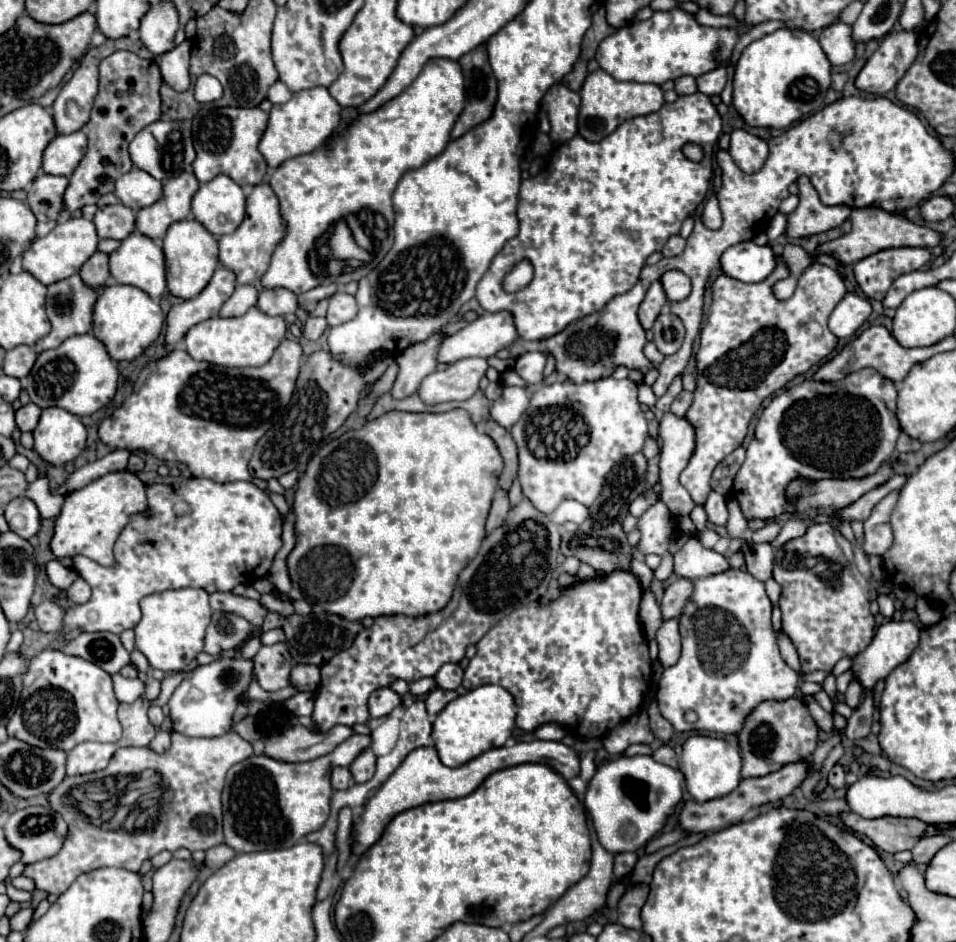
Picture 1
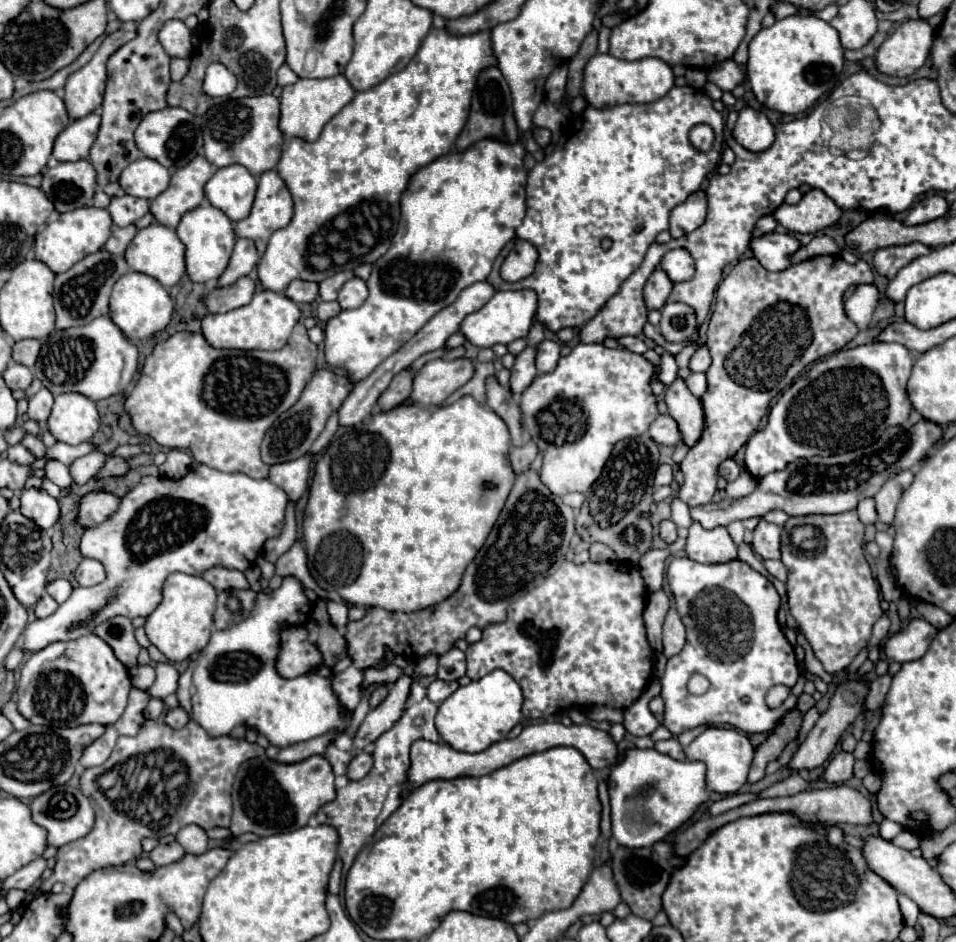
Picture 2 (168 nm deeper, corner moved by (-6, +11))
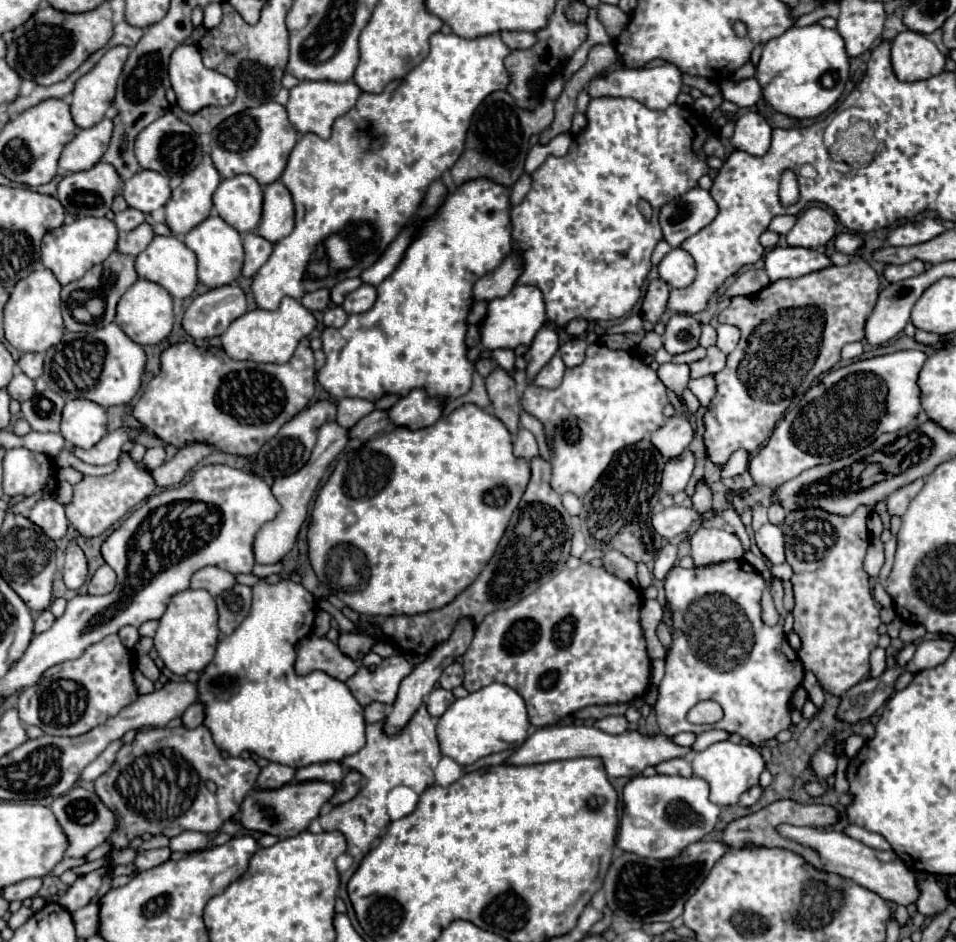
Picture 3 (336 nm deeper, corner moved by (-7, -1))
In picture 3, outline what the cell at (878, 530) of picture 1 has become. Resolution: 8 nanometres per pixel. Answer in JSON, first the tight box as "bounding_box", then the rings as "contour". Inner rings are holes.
{"bounding_box":[888,480,924,516],"contour":[[[916,480],[916,482],[912,482],[908,486],[902,486],[896,492],[892,492],[888,496],[888,512],[890,512],[890,516],[902,516],[906,512],[908,504],[910,504],[910,498],[914,498],[922,490],[922,486],[924,486],[924,480]]]}

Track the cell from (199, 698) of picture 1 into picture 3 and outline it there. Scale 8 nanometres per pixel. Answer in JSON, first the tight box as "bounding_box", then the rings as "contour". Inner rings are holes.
{"bounding_box":[198,580,366,768],"contour":[[[258,580],[254,586],[254,600],[250,616],[230,634],[220,638],[214,660],[200,674],[198,690],[200,702],[206,704],[204,724],[210,728],[214,742],[220,750],[226,750],[230,756],[240,756],[240,752],[254,752],[270,762],[286,764],[292,768],[302,768],[328,760],[342,760],[362,748],[366,742],[362,730],[362,706],[354,700],[350,688],[344,682],[334,680],[326,672],[312,672],[298,676],[294,672],[296,660],[296,642],[314,628],[316,616],[316,598],[298,582],[280,580],[268,584]]]}

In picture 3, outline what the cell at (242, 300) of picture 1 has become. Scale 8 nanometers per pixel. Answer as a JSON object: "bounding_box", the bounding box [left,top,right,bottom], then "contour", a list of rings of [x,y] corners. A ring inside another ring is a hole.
{"bounding_box":[184,286,246,340],"contour":[[[220,286],[200,294],[186,308],[184,332],[194,340],[222,336],[222,332],[246,312],[246,296],[238,286]]]}

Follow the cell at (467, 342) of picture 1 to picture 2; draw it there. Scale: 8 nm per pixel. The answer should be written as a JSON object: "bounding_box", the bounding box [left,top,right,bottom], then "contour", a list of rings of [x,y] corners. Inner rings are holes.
{"bounding_box":[461,290,537,348],"contour":[[[533,290],[519,292],[495,292],[495,296],[477,312],[469,314],[461,324],[461,334],[477,348],[489,348],[495,344],[509,344],[517,338],[527,338],[537,310],[537,296]]]}

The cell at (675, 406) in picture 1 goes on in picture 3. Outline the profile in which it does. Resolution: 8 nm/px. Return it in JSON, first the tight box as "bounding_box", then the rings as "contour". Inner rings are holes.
{"bounding_box":[690,376,716,406],"contour":[[[702,376],[698,380],[690,380],[690,390],[698,396],[700,404],[702,406],[708,406],[710,400],[714,398],[714,392],[716,392],[716,382],[714,382],[714,376]]]}

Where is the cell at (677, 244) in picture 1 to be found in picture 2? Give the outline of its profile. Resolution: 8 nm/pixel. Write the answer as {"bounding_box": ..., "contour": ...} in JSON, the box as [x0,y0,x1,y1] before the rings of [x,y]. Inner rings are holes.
{"bounding_box":[671,192,707,238],"contour":[[[695,192],[691,194],[681,206],[677,206],[671,212],[671,236],[673,238],[681,238],[693,230],[697,230],[703,220],[705,220],[705,208],[707,208],[707,200],[705,200],[705,192]]]}

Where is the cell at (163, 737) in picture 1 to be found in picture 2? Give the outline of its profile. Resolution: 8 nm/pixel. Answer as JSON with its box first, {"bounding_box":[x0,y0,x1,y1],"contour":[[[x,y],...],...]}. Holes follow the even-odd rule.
{"bounding_box":[165,708,189,730],"contour":[[[173,708],[173,710],[169,710],[167,712],[167,716],[165,716],[165,724],[169,724],[173,730],[181,730],[185,724],[189,722],[189,716],[187,716],[187,712],[183,710],[183,708]]]}

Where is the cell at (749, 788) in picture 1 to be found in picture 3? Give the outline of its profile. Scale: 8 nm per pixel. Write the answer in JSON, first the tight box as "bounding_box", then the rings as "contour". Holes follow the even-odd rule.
{"bounding_box":[838,664,904,722],"contour":[[[894,664],[878,678],[866,678],[850,688],[838,708],[838,718],[844,722],[858,722],[868,720],[894,692],[894,684],[898,676],[904,672],[904,666]]]}

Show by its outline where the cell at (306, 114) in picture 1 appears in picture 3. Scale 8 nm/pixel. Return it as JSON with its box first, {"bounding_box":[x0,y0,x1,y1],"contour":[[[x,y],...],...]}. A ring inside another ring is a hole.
{"bounding_box":[286,80,360,138],"contour":[[[302,80],[298,86],[290,90],[290,100],[286,104],[288,118],[296,126],[298,132],[314,132],[320,138],[330,136],[330,128],[336,118],[346,114],[358,100],[360,88],[354,80],[348,82],[330,82],[330,80]]]}

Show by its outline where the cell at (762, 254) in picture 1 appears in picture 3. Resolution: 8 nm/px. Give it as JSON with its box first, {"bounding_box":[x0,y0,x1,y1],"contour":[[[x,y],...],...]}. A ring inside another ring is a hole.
{"bounding_box":[766,248,830,282],"contour":[[[772,248],[766,254],[766,272],[770,282],[782,278],[800,278],[804,274],[830,266],[830,258],[812,248]]]}

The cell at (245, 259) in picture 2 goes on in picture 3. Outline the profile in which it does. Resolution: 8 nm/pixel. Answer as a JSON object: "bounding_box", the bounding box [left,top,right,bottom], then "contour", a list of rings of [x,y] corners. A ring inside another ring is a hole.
{"bounding_box":[242,232,274,278],"contour":[[[256,232],[246,234],[246,238],[244,238],[246,258],[244,258],[244,270],[242,270],[242,274],[248,276],[248,278],[254,276],[260,270],[260,266],[270,258],[272,248],[274,248],[274,244],[268,242],[266,238],[258,236]]]}

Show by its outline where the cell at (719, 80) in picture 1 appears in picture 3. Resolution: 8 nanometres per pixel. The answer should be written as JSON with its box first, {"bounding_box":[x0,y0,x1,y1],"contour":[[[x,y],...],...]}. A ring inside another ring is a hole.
{"bounding_box":[722,78,762,108],"contour":[[[748,78],[748,80],[742,80],[742,82],[724,82],[722,94],[724,94],[726,100],[738,104],[740,108],[748,108],[748,106],[754,106],[760,100],[762,88],[760,88],[756,78]]]}

